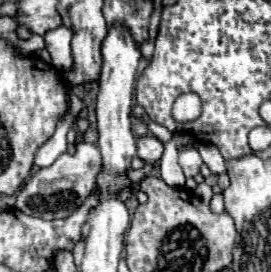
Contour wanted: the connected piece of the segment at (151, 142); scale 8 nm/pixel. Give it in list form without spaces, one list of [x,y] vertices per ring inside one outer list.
[[[142,136],[138,138],[136,142],[138,146],[138,156],[144,160],[144,162],[158,162],[162,158],[162,152],[164,152],[164,144],[156,138],[156,136]]]

